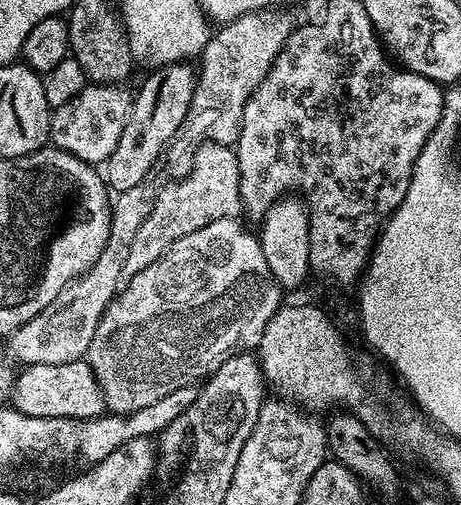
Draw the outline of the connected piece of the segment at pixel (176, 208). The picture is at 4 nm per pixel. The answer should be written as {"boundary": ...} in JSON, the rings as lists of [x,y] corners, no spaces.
{"boundary":[[[202,142],[191,160],[191,171],[166,185],[156,196],[145,224],[137,228],[135,243],[129,248],[129,256],[121,268],[123,280],[137,276],[137,272],[153,264],[153,260],[160,258],[181,236],[189,236],[189,232],[197,232],[197,228],[205,228],[205,224],[213,224],[213,220],[240,217],[243,201],[239,191],[239,169],[231,146]]]}

